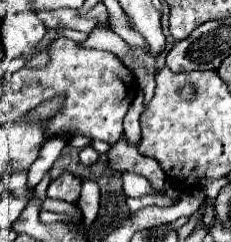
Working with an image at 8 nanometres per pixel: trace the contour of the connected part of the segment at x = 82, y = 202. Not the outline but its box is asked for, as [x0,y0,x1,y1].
[78,179,100,226]

